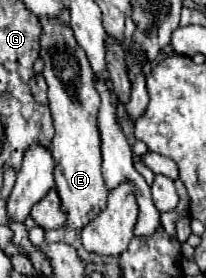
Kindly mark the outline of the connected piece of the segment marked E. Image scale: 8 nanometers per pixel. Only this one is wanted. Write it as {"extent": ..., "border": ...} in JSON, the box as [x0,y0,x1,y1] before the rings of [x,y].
{"extent":[40,19,108,229],"border":[[[40,19],[40,25],[40,59],[44,61],[42,75],[48,83],[48,105],[56,129],[50,145],[56,163],[56,191],[62,199],[62,209],[68,215],[66,223],[82,229],[106,207],[108,195],[100,169],[100,133],[96,125],[100,97],[94,89],[94,71],[90,71],[90,61],[86,59],[82,47],[78,47],[74,31],[60,19]]]}

